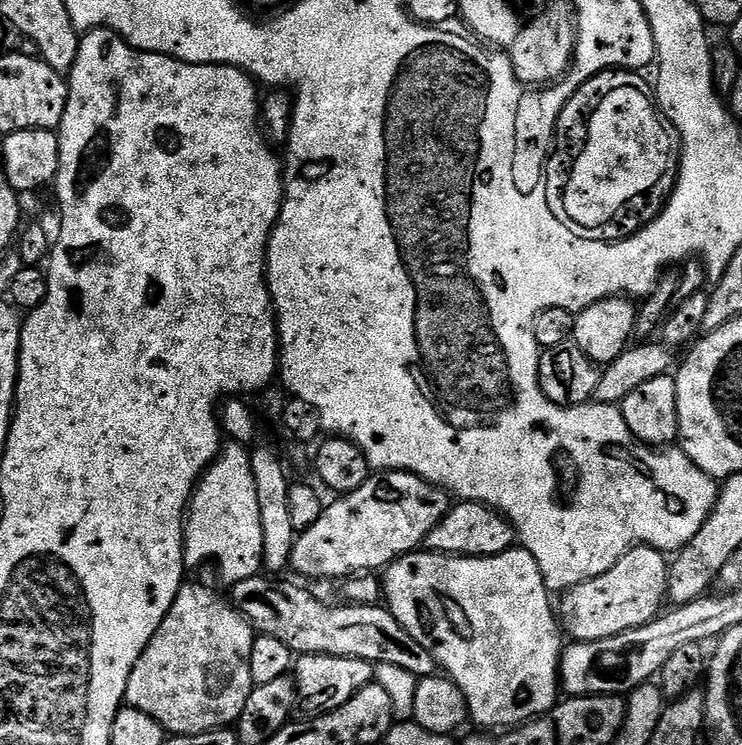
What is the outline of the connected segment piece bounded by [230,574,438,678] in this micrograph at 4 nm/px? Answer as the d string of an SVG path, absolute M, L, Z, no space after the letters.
M257 574L231 585L231 603L259 635L278 638L278 642L286 642L291 652L302 656L322 654L358 658L373 666L389 664L401 667L417 678L437 675L438 665L430 650L421 646L387 607L345 603L344 608L327 608L310 589L280 579L284 578Z

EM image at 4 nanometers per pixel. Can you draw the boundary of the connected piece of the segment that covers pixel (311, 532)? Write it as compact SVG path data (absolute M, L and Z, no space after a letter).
M387 470L377 471L368 480L363 482L362 486L358 487L358 489L344 495L337 495L334 500L336 501L333 504L331 501L325 507L322 518L318 518L318 522L314 522L314 526L310 526L296 537L296 545L292 548L292 563L290 568L291 571L296 571L300 576L309 576L312 580L320 580L325 576L328 580L336 580L339 576L351 578L357 574L367 573L369 570L376 570L372 568L380 568L379 570L387 569L388 565L393 564L399 556L405 556L407 552L417 551L427 541L430 530L434 530L434 526L438 526L438 522L442 522L442 518L447 514L450 507L449 493L439 488L436 484L431 484L429 480L424 480L412 472L390 472Z

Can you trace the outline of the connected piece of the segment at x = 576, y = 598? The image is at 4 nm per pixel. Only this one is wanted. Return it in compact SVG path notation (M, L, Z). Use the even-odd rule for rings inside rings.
M638 544L631 548L606 574L598 574L598 578L590 578L578 586L568 589L558 600L558 619L563 631L572 635L573 641L585 640L594 642L602 638L614 638L614 634L622 634L626 630L634 630L638 626L646 626L660 615L668 600L668 570L670 560L657 548L649 544Z

